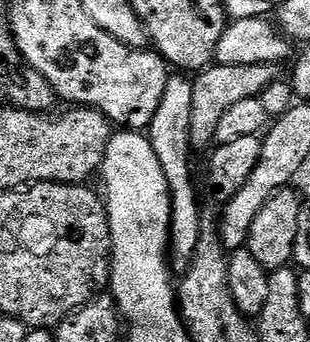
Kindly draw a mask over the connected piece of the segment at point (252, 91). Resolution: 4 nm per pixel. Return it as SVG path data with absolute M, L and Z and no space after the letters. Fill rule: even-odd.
M218 63L202 70L194 78L193 109L191 125L192 150L206 150L212 144L217 135L217 122L233 107L233 103L241 103L241 99L253 99L259 97L269 83L280 80L280 66L278 64L254 63L248 66L225 66Z

